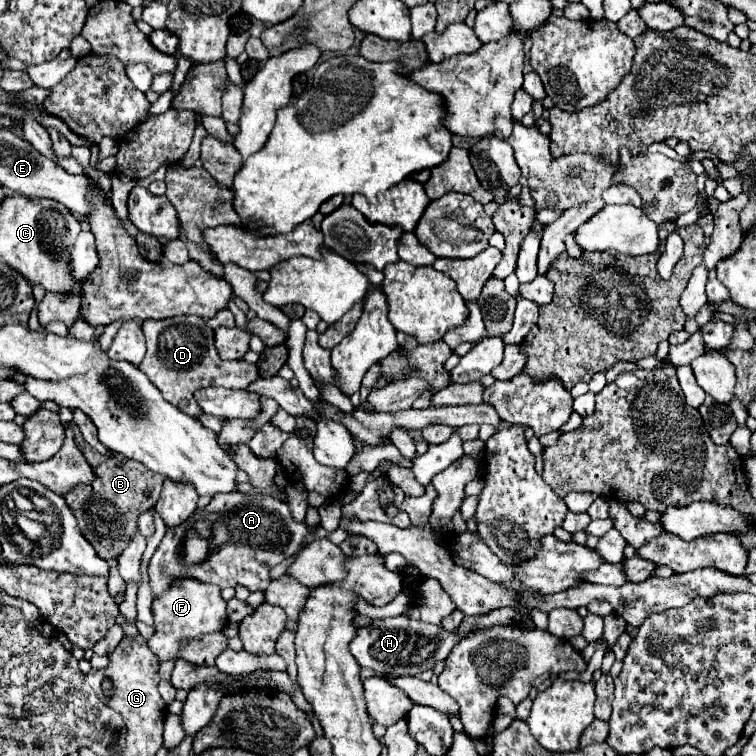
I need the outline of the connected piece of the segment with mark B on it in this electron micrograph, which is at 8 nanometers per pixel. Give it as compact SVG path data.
M112 454L106 462L96 466L94 472L96 480L88 484L78 484L76 488L72 488L72 492L64 494L64 500L76 514L82 534L94 546L96 554L102 560L114 560L120 556L130 536L136 534L138 514L152 508L158 502L164 476L120 454Z

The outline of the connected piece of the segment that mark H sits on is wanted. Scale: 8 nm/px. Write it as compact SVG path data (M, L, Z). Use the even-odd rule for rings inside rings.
M396 616L390 620L374 620L370 628L358 628L356 638L350 642L350 652L362 668L368 668L372 674L382 678L418 676L424 670L432 670L436 662L444 660L462 638L464 634L460 632L448 632L442 626Z

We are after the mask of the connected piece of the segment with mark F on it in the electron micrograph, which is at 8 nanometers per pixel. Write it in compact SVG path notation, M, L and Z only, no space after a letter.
M192 578L174 580L166 592L154 596L152 614L156 622L156 634L148 640L148 646L158 656L158 660L174 660L178 656L178 650L190 638L222 630L228 622L226 602L220 596L220 588Z

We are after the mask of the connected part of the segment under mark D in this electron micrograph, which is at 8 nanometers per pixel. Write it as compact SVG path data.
M180 316L166 320L146 320L142 324L146 336L146 356L138 368L162 392L162 396L188 416L200 416L202 410L194 400L194 392L204 386L246 388L258 378L258 368L244 360L226 362L214 348L214 330L200 316Z

